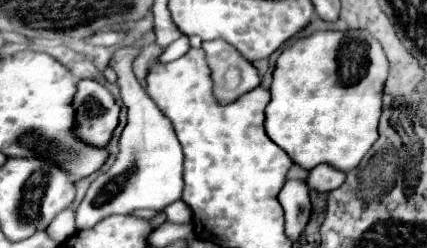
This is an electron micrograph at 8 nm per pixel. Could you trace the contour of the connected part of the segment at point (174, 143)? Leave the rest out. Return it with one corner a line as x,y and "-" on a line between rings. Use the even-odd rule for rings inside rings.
150,32
142,42
118,50
112,60
112,68
118,72
118,86
120,98
128,108
128,124
120,136
120,152
112,168
100,174
88,188
82,204
76,210
76,228
88,230
98,220
112,216
112,214
132,214
134,210
154,208
164,210
168,204
182,198
184,190
184,152
180,150
180,142
176,132
172,130
172,122
160,114
156,102
148,98
146,90
136,82
132,72
132,60
136,58
140,46
154,42
156,36

